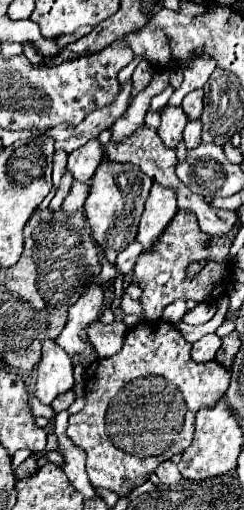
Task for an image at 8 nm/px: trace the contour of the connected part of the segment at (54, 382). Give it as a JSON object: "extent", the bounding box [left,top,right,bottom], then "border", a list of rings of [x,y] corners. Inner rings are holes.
{"extent":[34,339,72,405],"border":[[[46,339],[42,347],[42,361],[38,363],[38,379],[36,379],[36,391],[34,395],[44,403],[50,405],[58,395],[66,393],[72,385],[72,361],[66,355],[62,347],[56,345],[56,341]]]}

